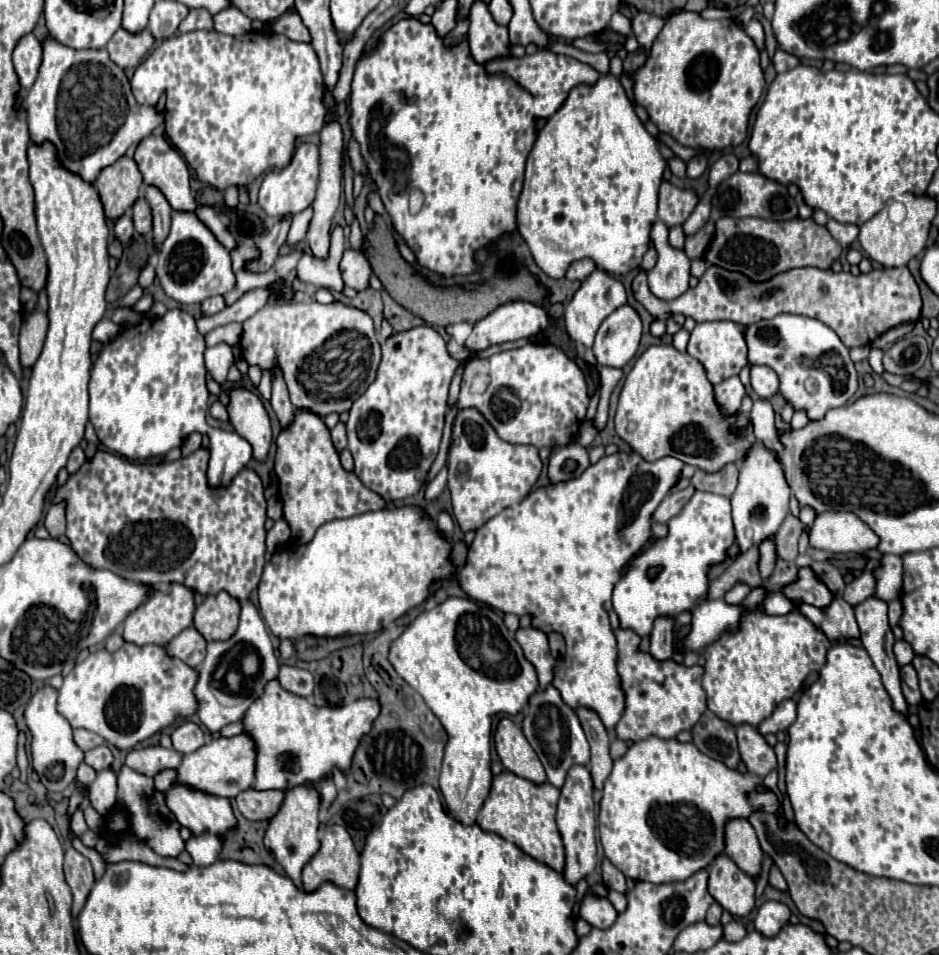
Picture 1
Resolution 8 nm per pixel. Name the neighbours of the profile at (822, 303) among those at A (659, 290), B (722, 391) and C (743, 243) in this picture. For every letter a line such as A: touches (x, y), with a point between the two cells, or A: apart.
A: touches (657, 296)
B: apart
C: touches (770, 278)

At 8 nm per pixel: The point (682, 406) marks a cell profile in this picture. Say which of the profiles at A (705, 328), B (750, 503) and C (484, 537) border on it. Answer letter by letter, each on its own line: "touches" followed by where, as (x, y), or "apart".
A: touches (702, 365)
B: touches (746, 454)
C: touches (658, 458)

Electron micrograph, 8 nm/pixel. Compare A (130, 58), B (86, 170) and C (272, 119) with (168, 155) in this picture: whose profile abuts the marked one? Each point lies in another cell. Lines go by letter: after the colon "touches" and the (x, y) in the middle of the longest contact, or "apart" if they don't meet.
A: apart
B: touches (143, 138)
C: touches (180, 153)

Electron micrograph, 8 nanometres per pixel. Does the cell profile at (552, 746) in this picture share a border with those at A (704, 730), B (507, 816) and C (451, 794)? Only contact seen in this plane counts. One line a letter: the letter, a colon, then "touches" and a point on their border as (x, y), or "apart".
A: apart
B: touches (553, 785)
C: touches (529, 699)

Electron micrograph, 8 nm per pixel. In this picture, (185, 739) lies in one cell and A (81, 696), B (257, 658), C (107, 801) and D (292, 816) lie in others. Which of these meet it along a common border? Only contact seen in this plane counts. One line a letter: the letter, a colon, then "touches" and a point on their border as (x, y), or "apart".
A: touches (182, 721)
B: touches (204, 729)
C: apart
D: apart

